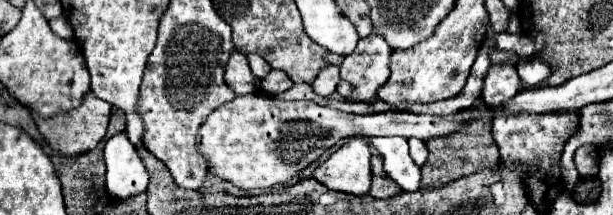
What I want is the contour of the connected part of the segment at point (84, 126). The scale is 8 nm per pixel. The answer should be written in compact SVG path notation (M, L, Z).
M88 92L84 98L82 98L82 104L74 110L66 110L62 114L56 114L52 118L42 118L38 116L36 112L32 112L32 118L40 130L40 134L46 138L48 146L62 154L62 156L80 156L92 148L98 146L98 142L104 138L106 134L106 128L108 128L108 118L110 118L110 110L112 110L112 104L106 102L106 100L100 100L96 98L92 92Z

